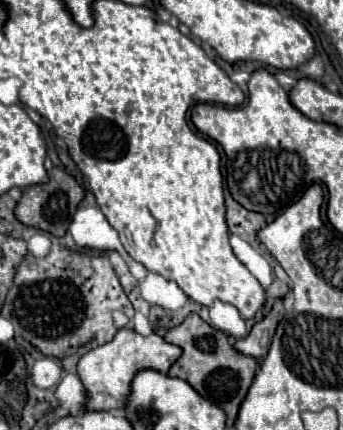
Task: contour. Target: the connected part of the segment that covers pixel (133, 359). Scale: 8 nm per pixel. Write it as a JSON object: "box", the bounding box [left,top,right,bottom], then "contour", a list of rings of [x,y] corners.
{"box":[77,328,181,410],"contour":[[[121,328],[115,338],[107,344],[101,344],[87,354],[81,356],[77,364],[77,374],[87,388],[89,410],[121,410],[127,402],[129,386],[139,368],[155,368],[159,372],[169,372],[171,364],[181,356],[181,348],[173,346],[171,342],[165,342],[159,334],[141,336],[131,328]]]}

